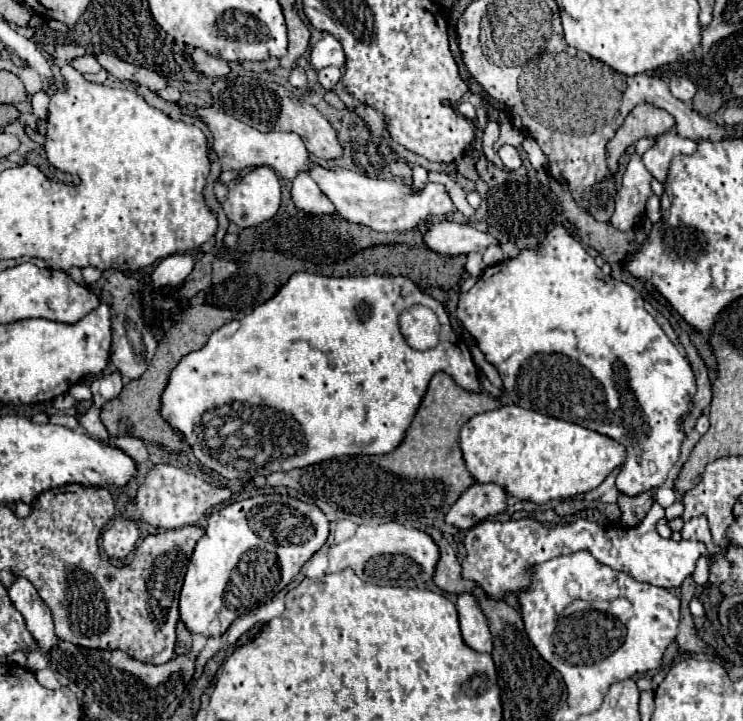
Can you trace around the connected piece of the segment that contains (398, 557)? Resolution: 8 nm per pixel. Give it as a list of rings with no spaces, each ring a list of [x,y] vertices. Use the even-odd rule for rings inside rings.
[[[399,523],[385,525],[359,525],[355,535],[333,543],[329,547],[331,573],[351,567],[357,577],[375,585],[397,585],[397,587],[421,587],[433,579],[439,549],[435,541],[421,529],[405,529]]]

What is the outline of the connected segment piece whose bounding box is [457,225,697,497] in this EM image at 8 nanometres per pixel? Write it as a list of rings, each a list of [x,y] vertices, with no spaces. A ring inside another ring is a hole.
[[[563,225],[555,227],[539,247],[521,251],[515,259],[509,259],[509,261],[503,261],[499,265],[485,269],[485,273],[479,277],[475,287],[471,291],[467,291],[465,295],[461,295],[457,317],[461,319],[465,329],[473,335],[479,349],[485,353],[487,361],[497,367],[501,381],[503,381],[503,387],[505,387],[505,393],[511,397],[511,401],[515,405],[525,407],[525,409],[533,409],[537,413],[551,415],[551,417],[557,417],[557,419],[563,419],[569,423],[583,425],[583,427],[593,429],[597,433],[609,435],[627,447],[627,461],[617,475],[617,491],[621,491],[629,497],[635,497],[635,495],[641,495],[649,489],[657,489],[659,485],[663,485],[663,481],[667,479],[667,473],[671,471],[671,467],[679,459],[679,449],[681,449],[681,443],[685,439],[681,421],[689,411],[691,395],[695,395],[695,391],[697,391],[693,371],[691,371],[687,359],[677,349],[677,345],[673,345],[669,341],[669,337],[655,323],[655,319],[643,309],[641,295],[633,287],[629,287],[627,283],[615,281],[611,275],[603,275],[601,269],[595,265],[593,257],[583,249],[583,245],[575,237],[569,235],[569,231]]]

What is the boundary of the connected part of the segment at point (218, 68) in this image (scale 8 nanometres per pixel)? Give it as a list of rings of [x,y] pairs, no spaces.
[[[195,49],[191,57],[193,57],[195,65],[197,65],[207,77],[215,77],[215,79],[217,79],[217,77],[227,77],[227,75],[231,73],[227,61],[223,61],[223,59],[219,59],[219,57],[213,57],[213,55],[209,55],[209,53],[201,51],[201,49]]]

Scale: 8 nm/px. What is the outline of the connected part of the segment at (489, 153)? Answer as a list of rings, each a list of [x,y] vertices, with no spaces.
[[[489,121],[483,131],[483,153],[489,161],[493,161],[497,167],[501,167],[501,159],[493,151],[493,143],[499,139],[499,125],[495,121]]]

